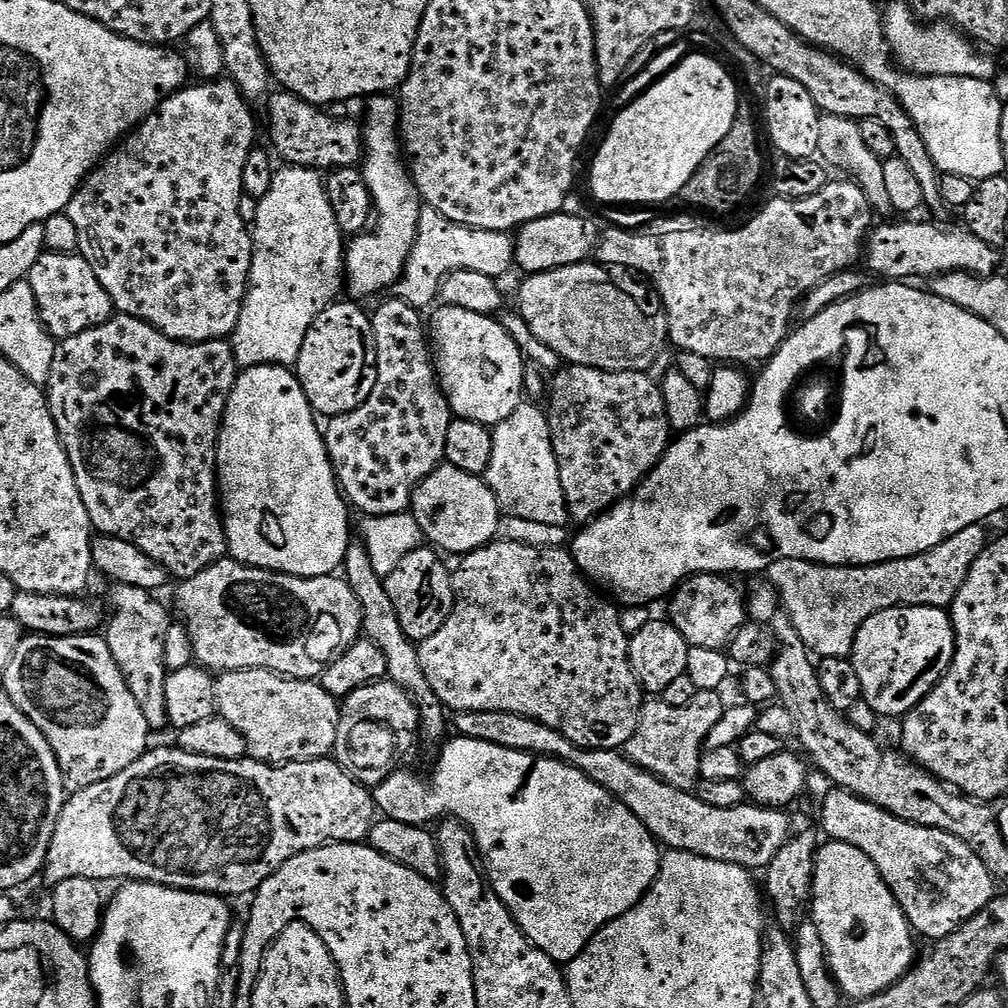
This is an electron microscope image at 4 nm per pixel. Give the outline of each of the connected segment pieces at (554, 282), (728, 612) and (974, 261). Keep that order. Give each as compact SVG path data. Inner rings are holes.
M585 262L549 272L533 272L525 280L528 281L520 288L520 315L532 333L569 365L601 368L607 372L648 372L660 352L669 347L668 315L663 298L651 283L627 268Z
M700 572L696 576L683 580L676 591L671 593L672 605L669 606L668 613L666 613L667 619L682 634L682 638L686 638L686 642L691 647L706 646L710 650L727 649L728 645L732 643L732 636L746 622L745 597L728 580L731 579L720 574Z
M884 222L880 228L879 226L873 227L867 241L866 241L866 268L871 272L873 277L883 278L888 282L908 282L913 278L911 276L928 276L927 278L935 278L938 276L945 276L950 272L969 272L970 275L976 276L995 276L998 269L996 268L1000 264L1001 253L994 246L990 246L986 242L982 242L982 238L978 238L973 232L965 230L963 227L957 226L957 228L943 228L940 224L888 224L892 222Z

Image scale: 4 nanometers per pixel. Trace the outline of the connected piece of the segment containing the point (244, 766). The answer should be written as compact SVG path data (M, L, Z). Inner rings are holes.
M179 746L155 748L126 766L115 780L98 782L67 797L66 808L77 816L76 824L67 824L64 818L57 822L48 860L42 869L43 879L52 880L53 885L75 876L97 882L149 880L152 884L187 888L190 892L208 892L212 896L247 897L255 894L266 878L298 854L330 843L359 844L367 841L378 819L373 793L332 758L273 766L251 758L206 758ZM120 800L124 800L125 816L119 816ZM91 832L96 835L98 847L113 848L117 852L117 864L108 856L98 857L96 868L92 864L68 864L68 848L76 856L87 854L88 840L84 836Z

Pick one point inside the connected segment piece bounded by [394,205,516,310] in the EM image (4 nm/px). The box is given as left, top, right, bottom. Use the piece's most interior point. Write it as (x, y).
(441, 247)

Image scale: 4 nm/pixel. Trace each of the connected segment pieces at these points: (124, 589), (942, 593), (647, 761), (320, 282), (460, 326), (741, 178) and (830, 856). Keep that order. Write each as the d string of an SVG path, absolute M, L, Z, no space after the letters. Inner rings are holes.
M117 583L114 588L112 600L116 603L116 613L108 624L108 632L106 631L110 654L114 654L114 662L122 670L130 686L130 694L134 694L134 702L138 702L149 729L167 729L166 682L169 669L166 662L166 640L174 620L168 617L167 610L156 601L153 593L129 584Z
M984 524L968 526L920 555L884 563L824 565L804 559L779 559L766 569L766 578L775 586L799 637L815 657L849 657L862 623L882 610L906 605L951 607L970 566L990 542L986 529Z
M697 692L694 702L687 706L666 706L663 698L649 699L640 709L634 738L630 738L626 746L628 759L670 786L685 790L695 789L701 777L706 780L740 780L746 765L735 747L722 746L722 750L705 751L704 739L710 730L714 730L726 707L720 698L720 692ZM700 752L704 752L701 760Z
M281 167L274 178L274 186L270 186L270 194L266 194L260 200L256 222L251 225L250 231L252 234L252 269L248 275L248 294L244 298L242 314L238 318L238 326L236 327L235 332L233 332L230 337L230 343L234 350L234 358L241 369L262 366L263 364L292 366L295 365L298 354L302 350L302 342L306 342L306 334L310 330L310 326L318 318L318 314L322 314L326 311L331 304L337 303L339 296L336 295L339 294L340 288L342 292L342 285L346 280L346 273L344 270L346 237L338 226L338 218L334 214L334 206L330 204L325 177L314 168Z
M444 304L432 316L431 355L453 417L495 426L525 399L526 357L499 319Z
M745 114L737 115L734 126L719 146L704 159L704 165L696 171L694 178L686 182L682 200L696 208L709 208L712 212L728 212L740 204L756 188L760 175L765 175L764 156L760 153L760 136L756 124Z
M828 842L825 845L825 848L823 845L816 853L818 871L812 875L810 916L816 921L820 937L828 951L832 977L836 979L841 993L845 997L852 996L853 1001L865 1000L867 996L876 996L895 980L900 980L912 967L917 955L916 948L912 945L914 933L902 906L898 906L882 874L874 866L874 862L870 862L866 854L862 854L862 850L839 842Z

